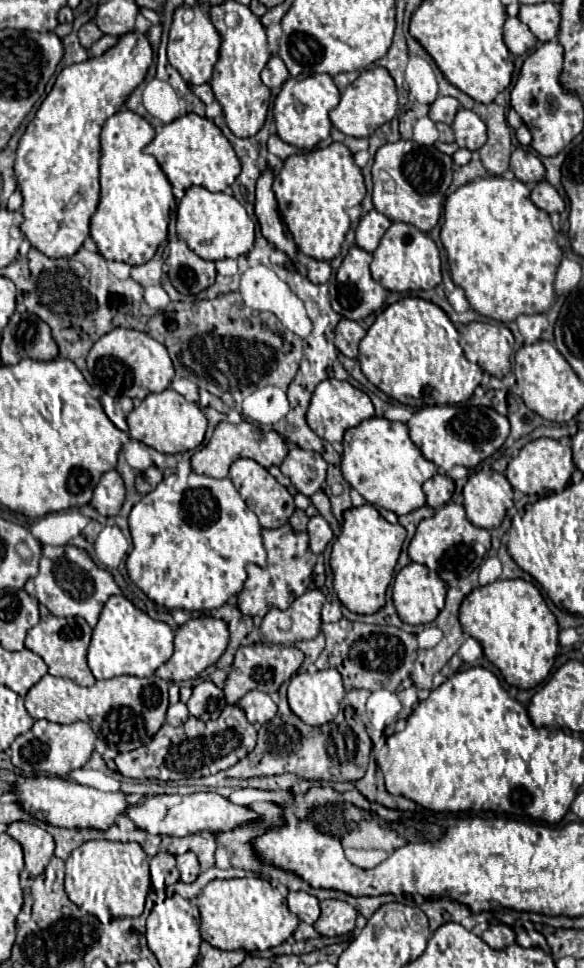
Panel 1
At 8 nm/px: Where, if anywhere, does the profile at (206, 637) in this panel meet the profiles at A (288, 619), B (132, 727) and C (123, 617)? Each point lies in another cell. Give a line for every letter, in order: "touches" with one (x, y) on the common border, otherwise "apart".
A: apart
B: touches (163, 679)
C: touches (170, 656)

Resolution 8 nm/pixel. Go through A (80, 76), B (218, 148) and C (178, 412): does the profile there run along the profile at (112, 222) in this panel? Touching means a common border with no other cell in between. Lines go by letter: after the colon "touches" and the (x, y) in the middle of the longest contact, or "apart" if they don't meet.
A: touches (99, 170)
B: touches (157, 161)
C: apart

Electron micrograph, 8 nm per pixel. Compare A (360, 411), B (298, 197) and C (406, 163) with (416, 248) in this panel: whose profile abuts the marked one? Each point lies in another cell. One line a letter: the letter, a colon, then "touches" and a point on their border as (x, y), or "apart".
A: apart
B: apart
C: touches (412, 225)

